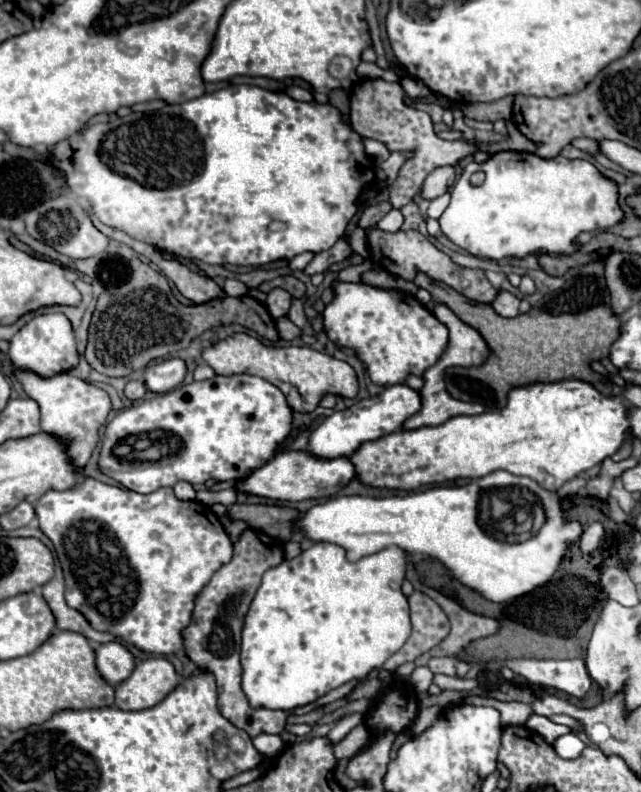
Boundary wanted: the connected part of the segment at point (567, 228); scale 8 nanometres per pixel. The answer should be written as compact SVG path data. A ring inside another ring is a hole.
M500 151L492 155L486 163L470 163L464 167L458 183L452 189L452 199L444 215L440 217L440 227L444 235L454 241L460 249L470 255L484 259L524 259L528 255L544 253L572 253L574 239L584 231L604 231L624 219L624 211L618 203L618 185L604 177L586 159L566 159L562 155L554 159L542 159L532 153ZM482 171L484 183L480 187L470 185L470 177Z

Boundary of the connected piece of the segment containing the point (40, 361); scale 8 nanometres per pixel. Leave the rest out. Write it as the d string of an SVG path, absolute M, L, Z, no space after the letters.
M62 313L34 317L10 341L10 361L14 367L30 367L30 371L38 371L38 375L60 375L62 371L76 367L78 359L74 331Z

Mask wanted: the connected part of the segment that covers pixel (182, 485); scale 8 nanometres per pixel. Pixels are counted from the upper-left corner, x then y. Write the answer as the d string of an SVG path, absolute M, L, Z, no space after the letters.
M178 481L178 483L174 485L174 493L176 493L178 499L184 499L184 501L192 501L192 499L196 497L196 491L194 491L192 485L186 483L186 481Z

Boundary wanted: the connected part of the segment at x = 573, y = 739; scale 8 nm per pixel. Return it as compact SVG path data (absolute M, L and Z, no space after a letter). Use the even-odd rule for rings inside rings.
M566 733L566 735L560 735L554 743L552 743L552 747L554 747L554 751L560 755L560 757L564 757L564 759L574 759L574 757L578 757L580 753L582 753L582 749L584 749L584 743L582 743L582 739L576 735L576 733Z

